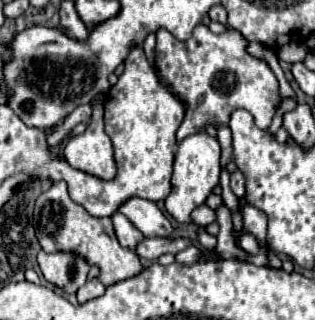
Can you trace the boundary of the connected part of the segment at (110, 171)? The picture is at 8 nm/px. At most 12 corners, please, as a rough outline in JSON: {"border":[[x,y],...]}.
{"border":[[102,107],[64,145],[70,167],[112,179],[116,165]]}

